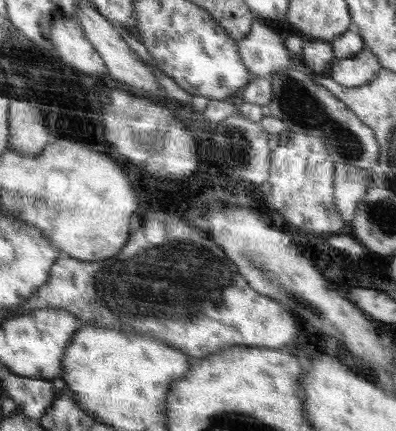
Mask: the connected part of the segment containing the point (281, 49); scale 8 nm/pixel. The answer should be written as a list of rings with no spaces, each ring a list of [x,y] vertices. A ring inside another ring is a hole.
[[[254,21],[245,38],[233,41],[251,78],[269,77],[273,72],[291,67],[291,56],[281,37],[261,22]]]

